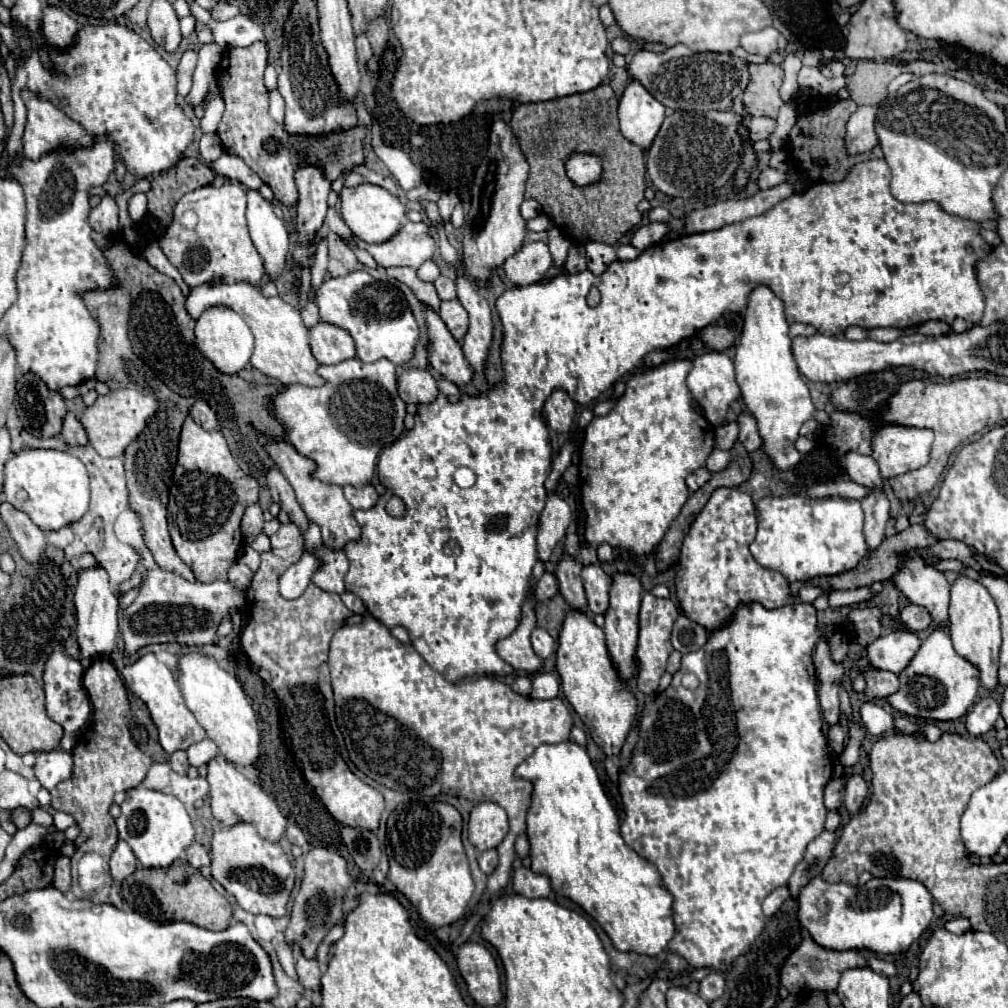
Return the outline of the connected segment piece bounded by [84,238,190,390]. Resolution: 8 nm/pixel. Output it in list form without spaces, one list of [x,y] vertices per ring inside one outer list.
[[[114,238],[110,248],[104,250],[104,256],[108,258],[114,274],[116,274],[116,286],[110,290],[96,290],[96,292],[88,292],[84,294],[84,302],[88,306],[88,310],[92,312],[92,316],[100,322],[102,326],[102,334],[100,334],[100,358],[98,358],[98,370],[96,370],[96,380],[108,384],[110,390],[118,390],[124,386],[134,386],[142,380],[142,364],[140,358],[136,358],[136,354],[132,352],[132,344],[128,338],[128,312],[130,312],[130,300],[140,294],[144,288],[154,288],[154,292],[158,292],[166,304],[170,304],[172,312],[176,314],[178,320],[188,320],[190,314],[184,308],[184,294],[180,290],[180,286],[160,274],[156,268],[152,268],[144,258],[130,258],[130,248],[126,248],[124,240]]]

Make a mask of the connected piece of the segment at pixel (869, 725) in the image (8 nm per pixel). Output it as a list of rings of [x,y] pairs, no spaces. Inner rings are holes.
[[[862,704],[860,708],[860,718],[866,726],[866,730],[874,736],[882,736],[894,728],[894,718],[892,714],[884,712],[882,706],[872,706],[872,704]]]

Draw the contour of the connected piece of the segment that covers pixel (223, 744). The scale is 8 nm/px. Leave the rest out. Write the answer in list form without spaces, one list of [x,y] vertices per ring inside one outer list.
[[[186,654],[178,658],[176,682],[182,690],[186,706],[204,726],[210,740],[216,742],[220,754],[236,766],[256,766],[260,758],[260,730],[252,706],[238,680],[218,666],[218,662],[204,654]]]

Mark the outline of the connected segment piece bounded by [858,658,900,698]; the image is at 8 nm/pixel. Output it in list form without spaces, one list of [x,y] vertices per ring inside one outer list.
[[[860,658],[858,666],[866,670],[866,674],[864,674],[864,678],[866,678],[866,690],[864,692],[868,696],[872,696],[872,698],[884,698],[884,696],[894,694],[898,690],[900,682],[898,682],[896,674],[892,674],[892,672],[874,672],[874,670],[868,672],[866,658]]]

